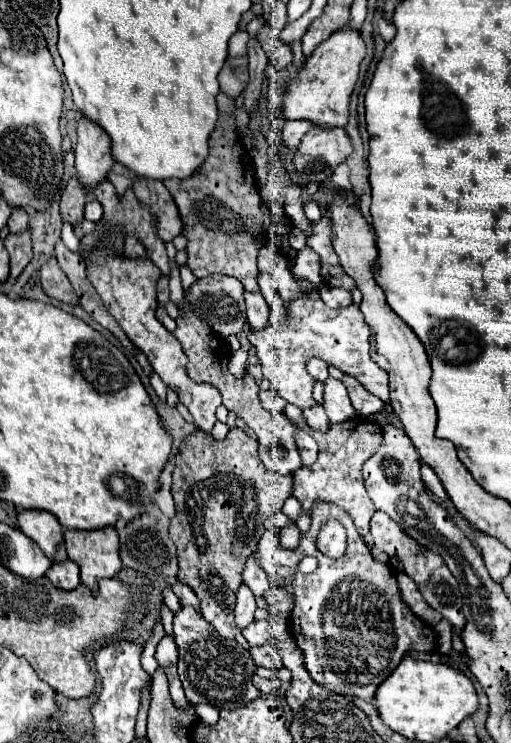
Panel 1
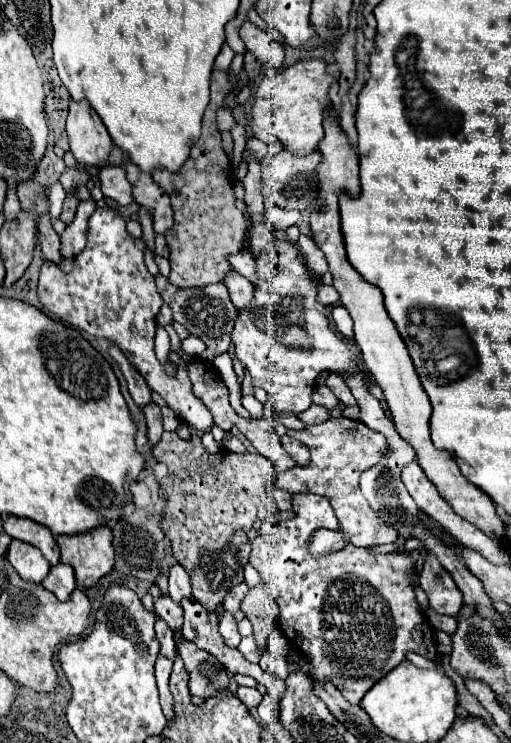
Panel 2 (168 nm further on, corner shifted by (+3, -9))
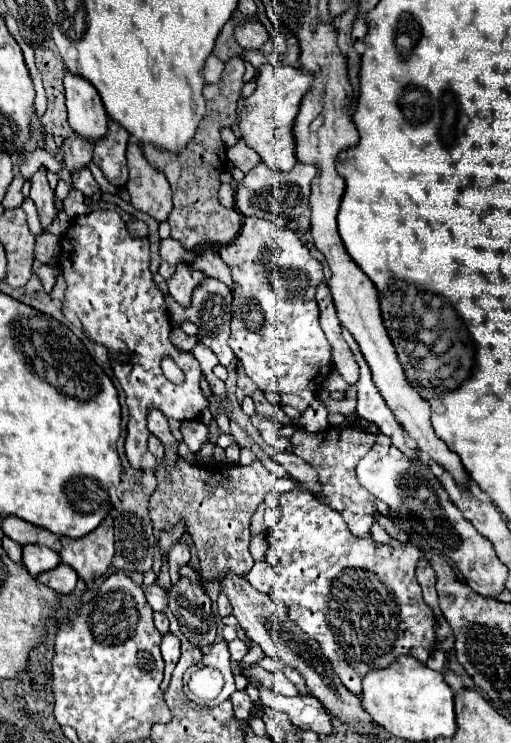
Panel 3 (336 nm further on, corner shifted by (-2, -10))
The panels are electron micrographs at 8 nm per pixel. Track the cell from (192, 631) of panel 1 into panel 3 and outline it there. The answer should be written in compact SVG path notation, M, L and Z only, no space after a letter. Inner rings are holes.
M152 584L148 588L144 588L144 594L146 594L146 600L150 602L152 610L158 610L158 612L164 612L168 608L168 596L170 592L158 584ZM150 594L150 596L148 596Z

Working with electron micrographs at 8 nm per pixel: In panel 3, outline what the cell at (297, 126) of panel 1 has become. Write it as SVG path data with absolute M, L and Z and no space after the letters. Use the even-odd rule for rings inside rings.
M238 140L236 146L228 148L226 156L242 172L250 172L260 162L260 156L256 156L256 152L252 152L252 148L248 148L248 144L244 144L244 140Z

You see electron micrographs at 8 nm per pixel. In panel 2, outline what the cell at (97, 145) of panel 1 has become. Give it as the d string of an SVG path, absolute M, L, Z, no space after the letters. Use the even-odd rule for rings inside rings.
M69 101L67 135L71 143L71 153L75 155L79 165L95 167L97 163L107 161L113 141L101 117L87 101Z

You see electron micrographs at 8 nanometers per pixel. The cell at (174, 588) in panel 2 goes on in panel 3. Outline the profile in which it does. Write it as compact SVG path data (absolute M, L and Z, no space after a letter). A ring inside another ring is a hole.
M176 542L174 548L170 550L170 556L168 556L168 564L170 564L170 578L172 578L172 584L176 584L180 580L180 568L186 566L190 560L190 550L184 542Z

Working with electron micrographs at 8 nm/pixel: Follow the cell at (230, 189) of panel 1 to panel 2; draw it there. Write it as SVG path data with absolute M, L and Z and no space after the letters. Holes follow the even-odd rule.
M213 71L211 75L211 101L203 115L203 131L199 141L191 147L189 159L179 173L157 167L151 177L171 197L175 223L165 233L167 247L171 251L169 283L175 287L205 287L223 281L223 275L231 269L227 255L243 249L247 239L247 219L235 207L235 195L229 181L231 165L221 147L221 135L215 123L215 113L223 105L225 95L233 89L227 71Z

